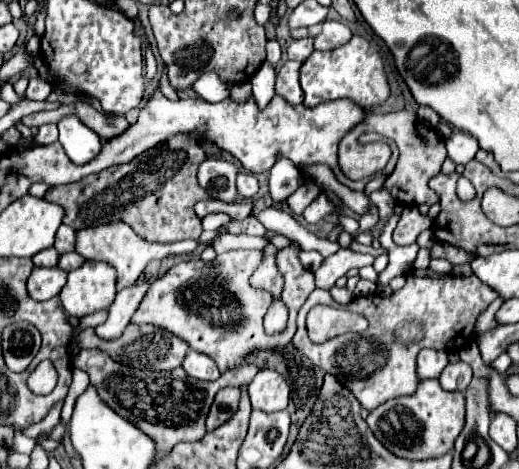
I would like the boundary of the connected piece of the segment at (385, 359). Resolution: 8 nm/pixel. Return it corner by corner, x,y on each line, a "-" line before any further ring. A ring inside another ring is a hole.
429,268
411,270
407,274
407,284
395,292
391,298
359,296
345,308
351,312
361,312
369,320
369,328
361,334
343,334
323,344
315,344
307,336
305,316
311,306
331,304
339,306
329,290
315,288
307,302
301,306
297,316
297,334
293,344
301,350
315,366
325,372
335,372
339,380
357,396
359,404
369,412
391,398
411,396
417,390
415,358
421,348
435,350
455,350
461,342
473,340
475,318
497,298
497,292
487,288
477,276
457,278
451,274
437,274

